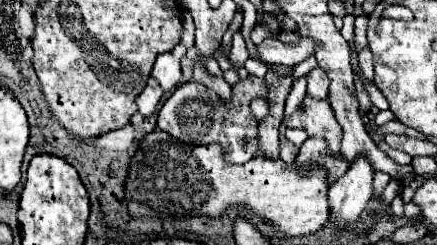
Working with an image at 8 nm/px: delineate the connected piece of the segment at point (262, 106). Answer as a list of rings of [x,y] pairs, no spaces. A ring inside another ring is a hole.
[[[258,96],[258,98],[254,98],[254,100],[250,102],[250,108],[252,108],[252,114],[254,114],[254,118],[256,118],[258,122],[264,120],[264,116],[268,116],[268,108],[270,108],[268,96]]]

